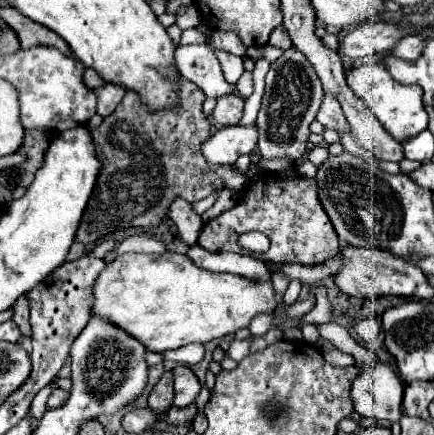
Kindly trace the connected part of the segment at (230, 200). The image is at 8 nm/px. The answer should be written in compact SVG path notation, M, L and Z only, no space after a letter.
M218 189L218 199L216 199L216 203L202 215L202 219L206 221L206 219L212 219L212 217L228 211L228 209L236 203L236 201L234 201L234 195L236 195L236 191L232 191L232 189Z

